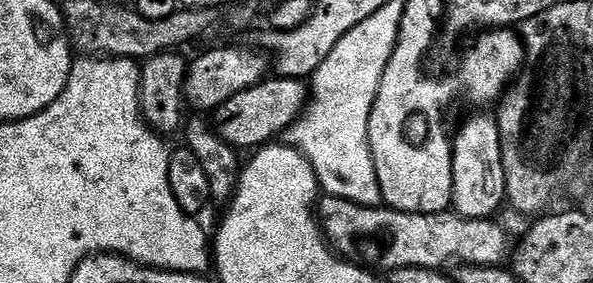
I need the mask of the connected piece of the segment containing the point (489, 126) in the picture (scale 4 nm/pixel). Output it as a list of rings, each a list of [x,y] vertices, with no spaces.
[[[490,114],[476,115],[464,123],[460,132],[455,132],[452,145],[452,207],[463,219],[492,219],[507,200],[506,175],[502,169],[502,148],[499,144],[499,125]]]

